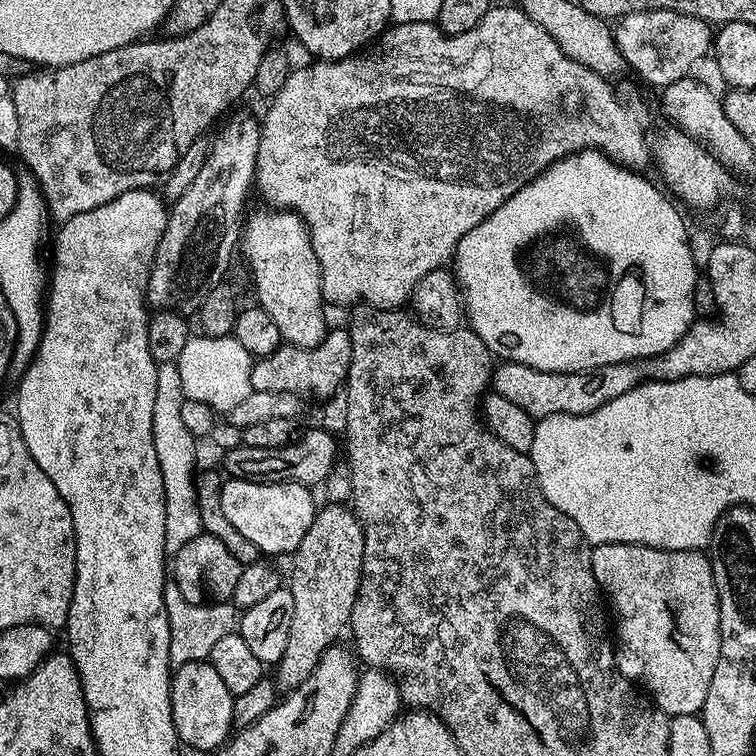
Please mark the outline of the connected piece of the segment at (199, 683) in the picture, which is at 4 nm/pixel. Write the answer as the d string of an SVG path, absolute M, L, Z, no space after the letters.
M195 660L179 665L172 672L172 717L176 738L200 752L215 753L233 731L232 701L234 697L222 682L218 670L208 660Z

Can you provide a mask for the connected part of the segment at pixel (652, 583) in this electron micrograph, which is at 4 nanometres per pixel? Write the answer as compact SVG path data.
M598 544L592 548L592 569L601 593L607 603L616 611L614 616L614 651L616 668L630 681L635 682L647 695L652 703L657 704L668 717L682 714L697 715L706 702L706 694L710 690L710 682L714 679L714 666L718 666L720 657L720 603L718 590L712 573L712 561L700 550L662 550L651 548L645 544Z

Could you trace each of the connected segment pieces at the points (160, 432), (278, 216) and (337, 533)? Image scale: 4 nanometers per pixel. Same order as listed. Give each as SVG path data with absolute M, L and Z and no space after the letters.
M175 363L157 367L158 390L154 390L154 450L158 450L158 466L162 470L164 501L166 502L166 542L164 551L174 554L201 535L200 511L196 501L197 437L182 422L182 404L186 399L180 369Z
M264 210L242 228L242 252L252 267L252 280L256 283L256 296L259 307L274 318L280 331L281 341L287 342L293 348L313 348L321 344L328 335L329 329L322 318L325 306L324 291L320 281L320 263L318 254L314 254L312 241L308 239L308 230L304 221L291 210Z
M332 504L321 507L310 522L310 530L291 553L294 594L294 618L290 618L290 638L286 651L274 666L277 689L291 690L302 686L306 678L320 665L326 649L333 647L340 635L345 635L352 619L354 602L360 585L364 557L364 535L355 512Z

